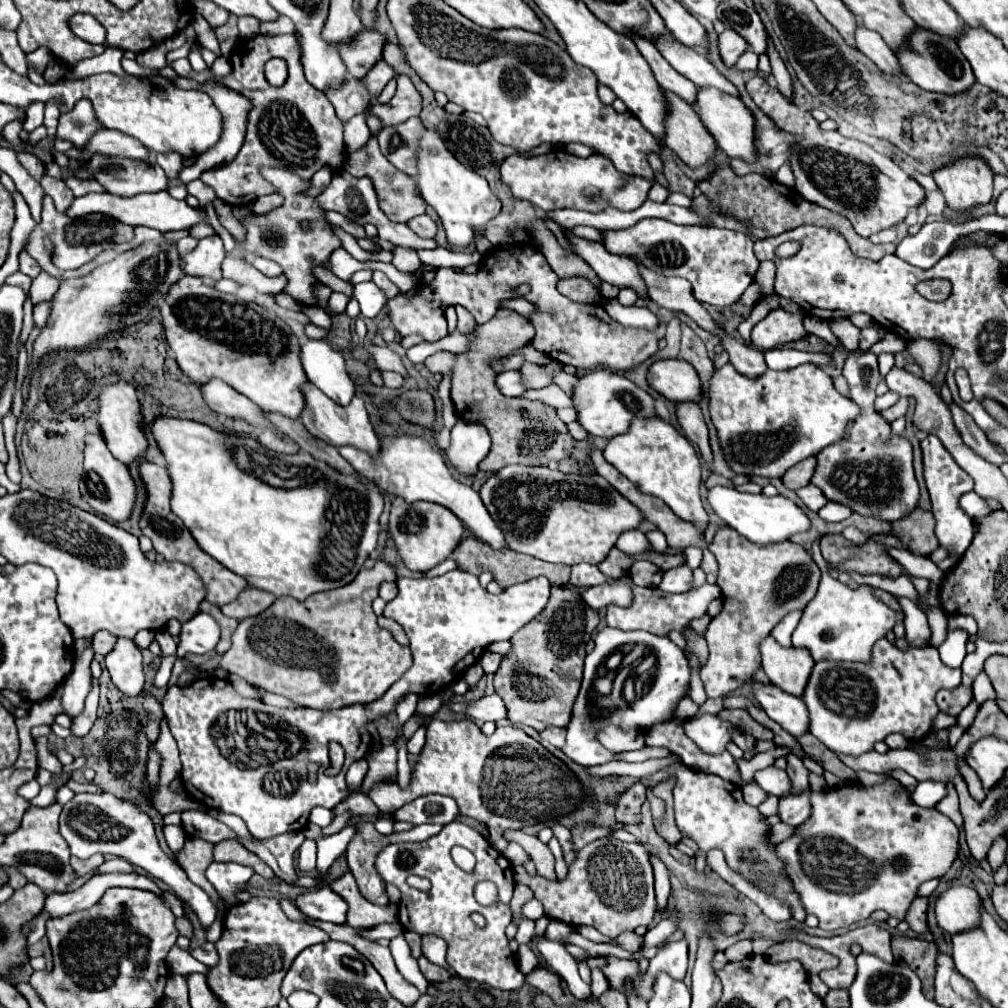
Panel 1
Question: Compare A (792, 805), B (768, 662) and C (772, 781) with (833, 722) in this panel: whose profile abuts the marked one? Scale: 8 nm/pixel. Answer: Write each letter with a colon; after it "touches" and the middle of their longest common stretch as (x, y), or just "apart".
A: apart
B: touches (808, 679)
C: apart

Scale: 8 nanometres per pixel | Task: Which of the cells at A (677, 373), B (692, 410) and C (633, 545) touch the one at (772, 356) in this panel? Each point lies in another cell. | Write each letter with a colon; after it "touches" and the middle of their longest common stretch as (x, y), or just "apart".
A: apart
B: apart
C: apart

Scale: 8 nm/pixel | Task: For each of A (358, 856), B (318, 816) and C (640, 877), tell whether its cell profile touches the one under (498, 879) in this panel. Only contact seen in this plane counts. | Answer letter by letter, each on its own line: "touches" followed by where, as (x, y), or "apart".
A: touches (375, 859)
B: apart
C: touches (514, 875)

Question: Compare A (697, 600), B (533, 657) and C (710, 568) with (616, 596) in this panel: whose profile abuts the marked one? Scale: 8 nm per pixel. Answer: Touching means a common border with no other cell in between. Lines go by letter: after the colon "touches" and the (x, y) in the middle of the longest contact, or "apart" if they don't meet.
A: touches (626, 606)
B: touches (587, 603)
C: apart

